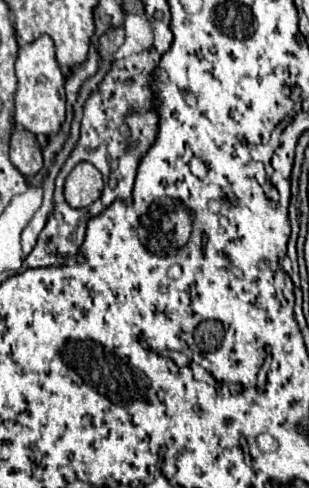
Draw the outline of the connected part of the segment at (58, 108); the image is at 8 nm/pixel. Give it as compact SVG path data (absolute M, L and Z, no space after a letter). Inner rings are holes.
M40 36L32 44L20 46L16 60L18 92L16 92L16 124L28 128L32 134L56 136L66 120L66 100L64 100L64 76L56 64L56 48L50 36Z

